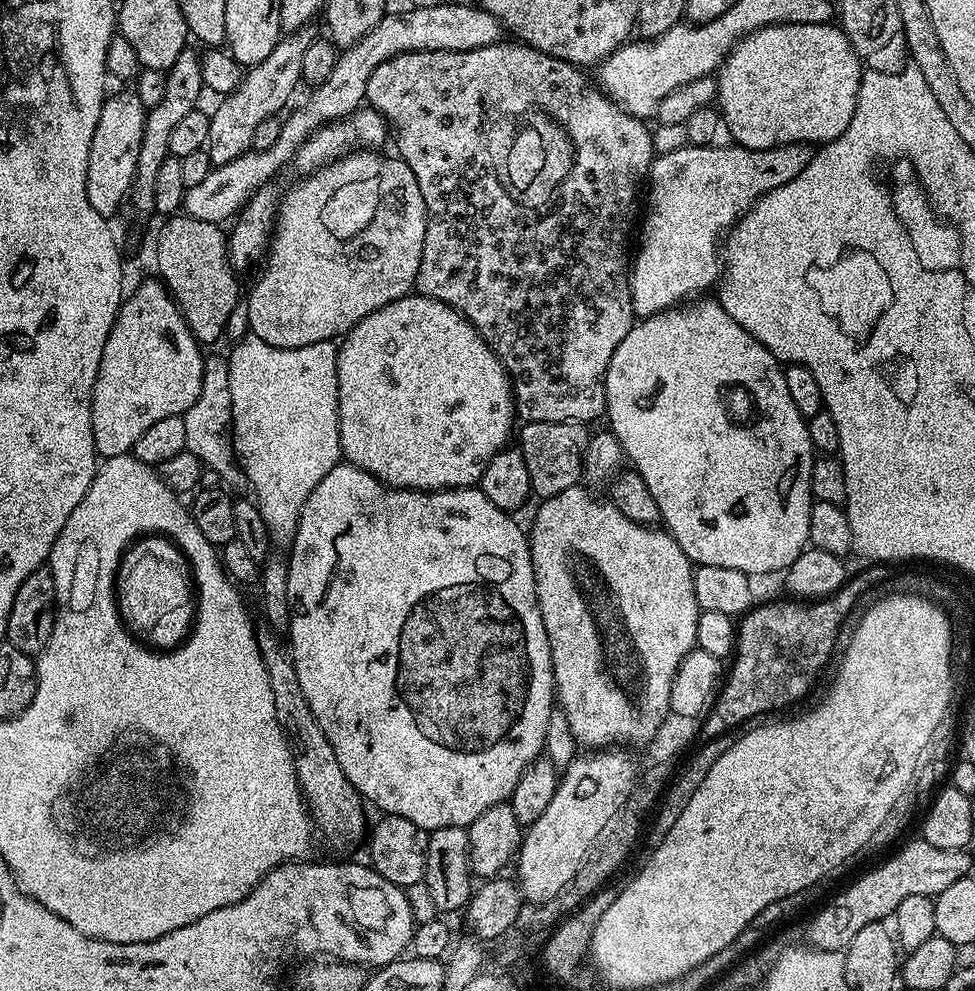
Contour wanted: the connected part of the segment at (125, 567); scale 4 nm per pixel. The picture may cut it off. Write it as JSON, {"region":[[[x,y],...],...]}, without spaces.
{"region":[[[152,534],[135,541],[122,555],[116,578],[117,608],[125,627],[153,649],[179,647],[192,628],[190,586],[191,565],[171,540]]]}

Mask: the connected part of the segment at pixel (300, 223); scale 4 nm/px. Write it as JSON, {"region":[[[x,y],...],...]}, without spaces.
{"region":[[[339,158],[332,161],[327,168],[317,168],[311,174],[300,178],[300,181],[287,193],[280,197],[280,205],[276,214],[276,223],[272,233],[270,251],[263,265],[264,273],[256,280],[252,293],[247,293],[246,305],[249,310],[249,326],[251,335],[262,338],[270,346],[279,348],[301,348],[310,346],[314,342],[335,341],[343,337],[355,326],[359,320],[374,314],[376,310],[382,310],[384,306],[400,300],[409,295],[415,289],[418,270],[422,266],[422,246],[426,238],[426,222],[428,215],[424,209],[422,190],[418,190],[418,182],[403,160],[348,160]]]}

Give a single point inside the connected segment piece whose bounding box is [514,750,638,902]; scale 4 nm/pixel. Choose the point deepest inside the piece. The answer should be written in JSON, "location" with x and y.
{"location":[591,787]}

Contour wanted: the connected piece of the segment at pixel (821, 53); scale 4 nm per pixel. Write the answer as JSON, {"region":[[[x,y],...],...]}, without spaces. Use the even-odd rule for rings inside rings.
{"region":[[[771,24],[743,36],[724,57],[716,76],[716,100],[723,127],[742,148],[778,148],[782,144],[823,146],[850,126],[858,102],[862,63],[840,26]]]}

